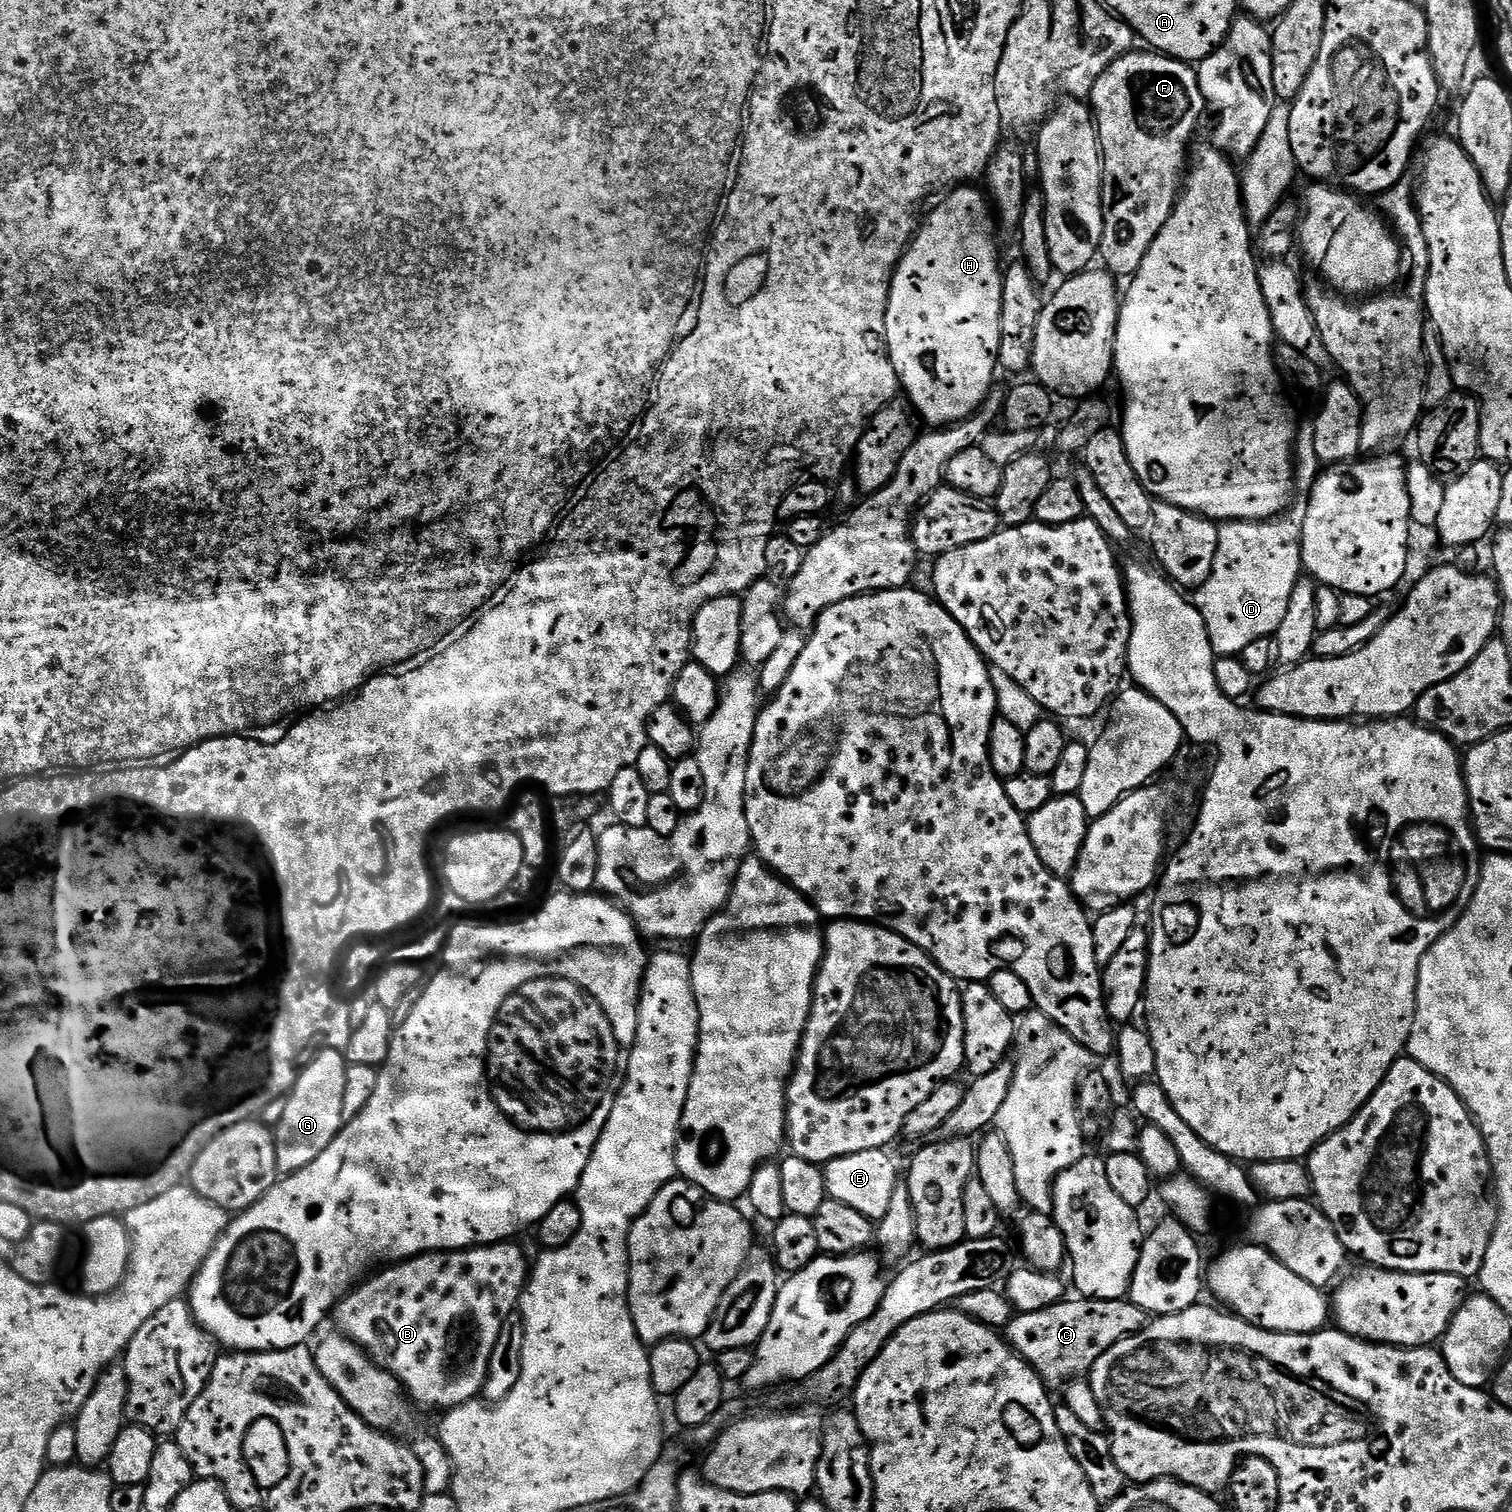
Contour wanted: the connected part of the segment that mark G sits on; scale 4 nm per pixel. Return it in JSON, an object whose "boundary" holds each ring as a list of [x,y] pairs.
{"boundary":[[[324,1046],[320,1050],[308,1065],[305,1063],[299,1069],[296,1084],[287,1093],[282,1120],[274,1128],[277,1173],[297,1172],[310,1166],[310,1162],[314,1162],[314,1158],[334,1142],[346,1123],[342,1118],[342,1097],[349,1063],[341,1049]]]}

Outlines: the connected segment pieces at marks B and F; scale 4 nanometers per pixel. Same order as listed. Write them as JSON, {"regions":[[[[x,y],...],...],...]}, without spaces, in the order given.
{"regions":[[[[505,1242],[478,1248],[465,1248],[458,1252],[427,1252],[425,1256],[415,1256],[412,1260],[401,1260],[400,1263],[377,1271],[371,1278],[356,1285],[334,1309],[336,1324],[341,1333],[355,1342],[358,1347],[370,1356],[380,1368],[385,1368],[389,1374],[396,1377],[406,1389],[406,1395],[417,1409],[440,1408],[447,1410],[457,1408],[468,1400],[475,1400],[484,1391],[484,1382],[490,1364],[490,1354],[494,1352],[494,1342],[498,1342],[498,1334],[502,1332],[502,1322],[517,1311],[520,1296],[524,1292],[525,1283],[530,1275],[530,1260],[524,1257],[522,1249],[516,1242]]],[[[1155,50],[1143,51],[1119,56],[1094,85],[1097,102],[1116,107],[1097,107],[1094,119],[1100,134],[1102,184],[1110,197],[1104,210],[1104,237],[1098,256],[1104,259],[1103,267],[1117,278],[1135,276],[1154,238],[1172,216],[1190,160],[1188,143],[1200,124],[1200,115],[1206,112],[1196,68],[1191,63]]]]}

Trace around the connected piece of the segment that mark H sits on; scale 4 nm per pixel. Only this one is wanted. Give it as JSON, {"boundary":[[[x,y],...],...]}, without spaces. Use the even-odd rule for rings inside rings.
{"boundary":[[[956,186],[947,193],[948,196],[932,213],[923,217],[918,231],[912,238],[911,245],[904,257],[900,259],[900,265],[892,275],[890,286],[890,298],[886,310],[886,334],[884,342],[888,345],[888,357],[892,359],[892,365],[896,376],[900,380],[903,395],[912,399],[914,407],[920,411],[919,419],[925,420],[928,426],[951,426],[962,420],[975,416],[981,408],[985,407],[988,391],[992,388],[992,379],[998,373],[998,357],[1000,355],[1000,331],[1002,330],[1002,304],[1004,302],[1004,274],[1005,269],[1000,268],[1000,244],[996,241],[996,228],[998,220],[994,215],[993,205],[989,197],[976,189],[976,186]]]}

